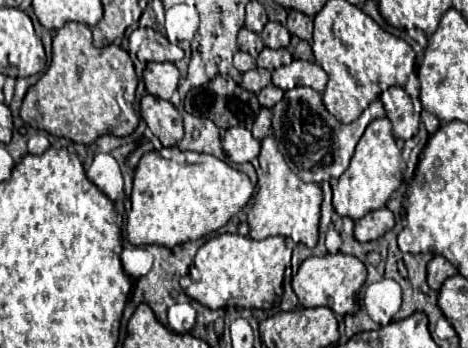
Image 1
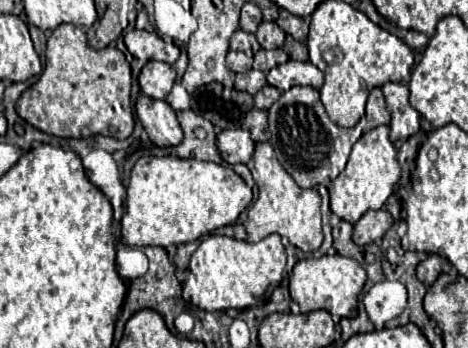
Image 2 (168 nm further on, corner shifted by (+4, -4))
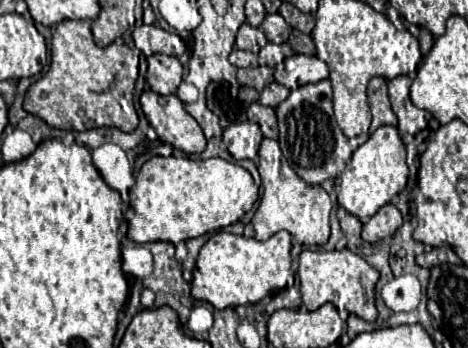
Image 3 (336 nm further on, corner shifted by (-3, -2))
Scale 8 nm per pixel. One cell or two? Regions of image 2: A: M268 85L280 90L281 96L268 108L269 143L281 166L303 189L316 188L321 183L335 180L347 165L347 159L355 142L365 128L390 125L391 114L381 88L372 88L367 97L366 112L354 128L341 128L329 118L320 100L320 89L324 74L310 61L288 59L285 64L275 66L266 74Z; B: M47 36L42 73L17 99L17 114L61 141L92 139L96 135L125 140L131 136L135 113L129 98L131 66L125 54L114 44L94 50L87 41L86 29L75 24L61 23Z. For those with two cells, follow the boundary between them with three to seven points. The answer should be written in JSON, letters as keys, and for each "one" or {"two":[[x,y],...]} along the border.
{"A":{"two":[[319,89],[312,85],[293,85],[281,93]]},"B":"one"}

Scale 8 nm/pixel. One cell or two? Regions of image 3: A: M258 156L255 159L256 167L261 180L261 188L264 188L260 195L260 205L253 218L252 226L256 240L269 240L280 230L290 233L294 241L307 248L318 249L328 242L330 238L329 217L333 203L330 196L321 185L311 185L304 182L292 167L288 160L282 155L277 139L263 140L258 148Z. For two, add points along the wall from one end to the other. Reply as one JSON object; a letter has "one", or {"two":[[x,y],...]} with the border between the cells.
{"A":"one"}

